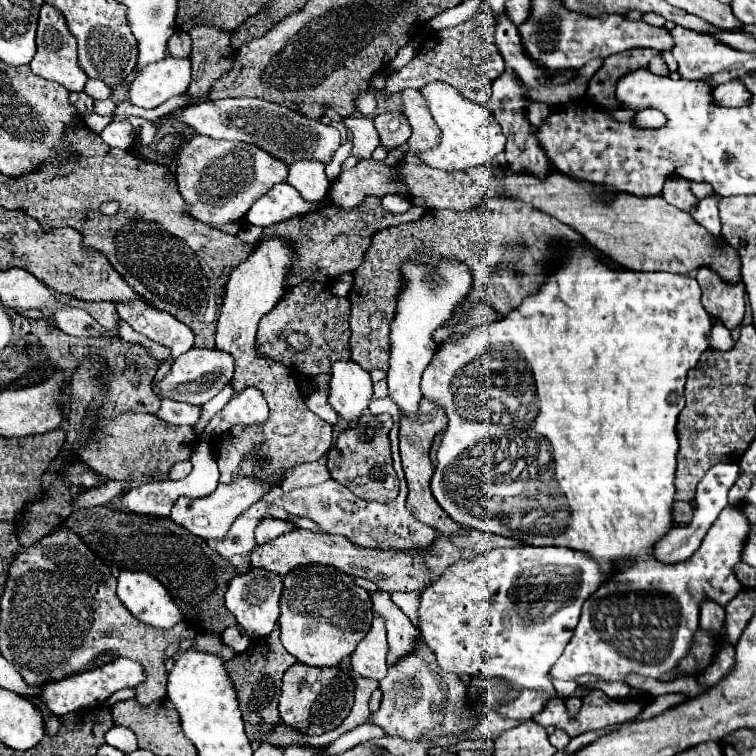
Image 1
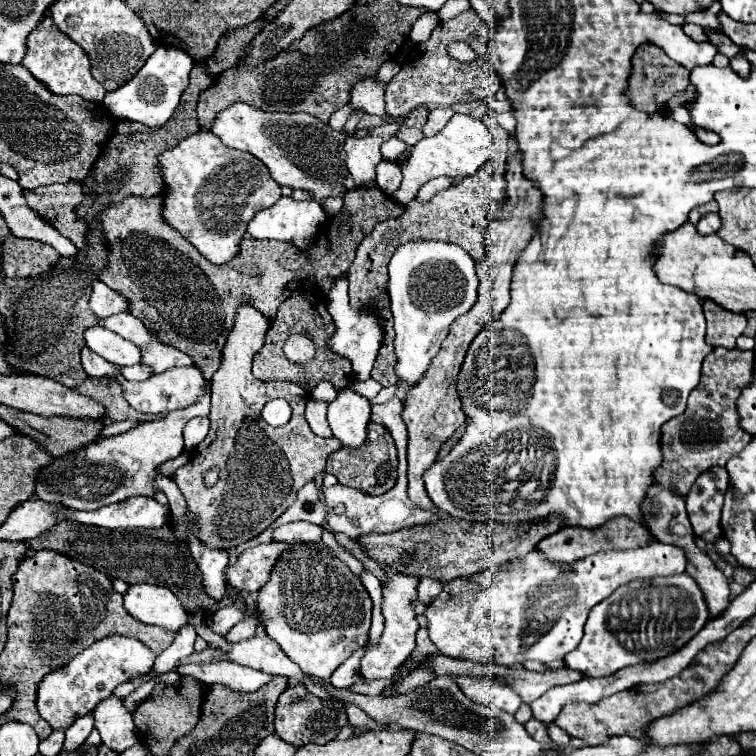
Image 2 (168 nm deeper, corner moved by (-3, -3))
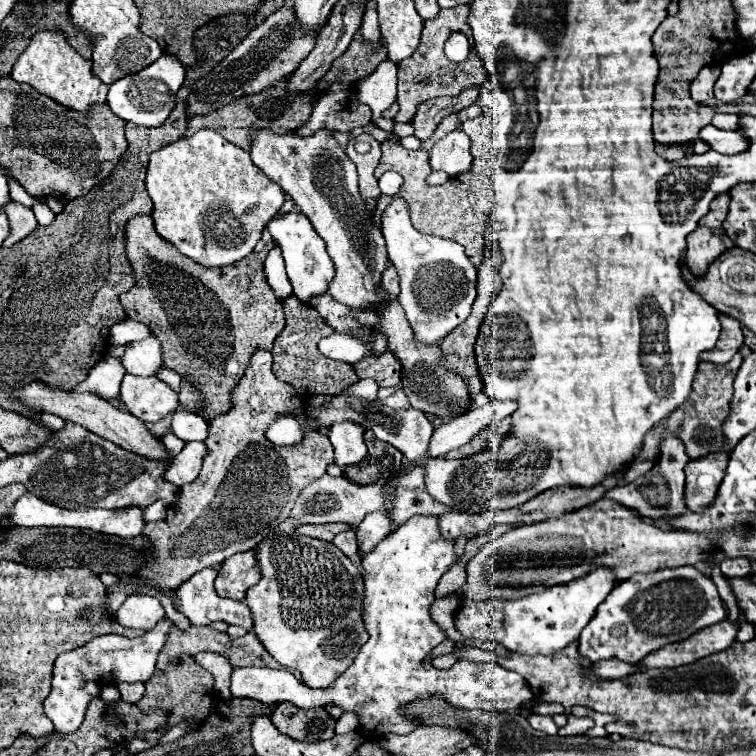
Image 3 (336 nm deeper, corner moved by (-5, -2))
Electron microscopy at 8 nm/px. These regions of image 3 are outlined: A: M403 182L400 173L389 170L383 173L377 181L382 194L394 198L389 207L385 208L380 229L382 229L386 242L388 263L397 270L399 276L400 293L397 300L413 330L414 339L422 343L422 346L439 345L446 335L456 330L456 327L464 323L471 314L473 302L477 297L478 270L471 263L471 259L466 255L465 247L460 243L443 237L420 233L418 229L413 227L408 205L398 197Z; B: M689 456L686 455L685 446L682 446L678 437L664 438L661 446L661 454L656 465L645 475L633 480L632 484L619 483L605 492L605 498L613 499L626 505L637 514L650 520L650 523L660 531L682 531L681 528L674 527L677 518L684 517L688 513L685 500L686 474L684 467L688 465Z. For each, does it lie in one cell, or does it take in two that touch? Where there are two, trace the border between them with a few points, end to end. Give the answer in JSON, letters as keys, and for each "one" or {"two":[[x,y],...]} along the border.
{"A":"one","B":"one"}

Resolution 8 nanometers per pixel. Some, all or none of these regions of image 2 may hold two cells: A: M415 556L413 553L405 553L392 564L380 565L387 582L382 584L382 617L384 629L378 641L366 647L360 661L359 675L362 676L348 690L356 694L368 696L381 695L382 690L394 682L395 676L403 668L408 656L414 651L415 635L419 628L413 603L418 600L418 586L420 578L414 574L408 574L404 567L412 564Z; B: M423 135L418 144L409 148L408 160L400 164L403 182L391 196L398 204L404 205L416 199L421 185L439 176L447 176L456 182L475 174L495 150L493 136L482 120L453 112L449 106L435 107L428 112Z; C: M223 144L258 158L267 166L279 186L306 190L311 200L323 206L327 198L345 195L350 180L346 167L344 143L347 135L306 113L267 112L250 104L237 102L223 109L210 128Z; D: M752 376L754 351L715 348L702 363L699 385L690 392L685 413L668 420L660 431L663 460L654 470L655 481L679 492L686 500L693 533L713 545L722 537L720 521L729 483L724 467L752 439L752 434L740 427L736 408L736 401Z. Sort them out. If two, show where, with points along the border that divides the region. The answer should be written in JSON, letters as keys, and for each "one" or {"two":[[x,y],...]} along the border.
{"A":{"two":[[362,677],[369,680],[394,677]]},"B":{"two":[[456,113],[439,131],[424,137]]},"C":"one","D":{"two":[[723,467],[711,466],[706,469],[691,484],[685,498]]}}

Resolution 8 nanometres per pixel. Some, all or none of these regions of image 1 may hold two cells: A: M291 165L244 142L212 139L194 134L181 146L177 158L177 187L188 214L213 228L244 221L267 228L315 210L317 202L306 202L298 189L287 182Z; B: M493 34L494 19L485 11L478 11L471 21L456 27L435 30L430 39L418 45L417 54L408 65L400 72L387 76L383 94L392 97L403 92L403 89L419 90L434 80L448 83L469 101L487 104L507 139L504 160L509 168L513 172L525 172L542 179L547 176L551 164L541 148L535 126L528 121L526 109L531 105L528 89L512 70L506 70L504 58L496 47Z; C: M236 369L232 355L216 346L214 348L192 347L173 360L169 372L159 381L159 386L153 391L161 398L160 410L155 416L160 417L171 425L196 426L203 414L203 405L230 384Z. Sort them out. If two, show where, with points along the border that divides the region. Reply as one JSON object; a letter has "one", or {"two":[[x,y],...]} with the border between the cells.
{"A":{"two":[[286,181],[277,182],[260,196],[245,212],[243,219]]},"B":{"two":[[505,71],[491,83],[490,102],[487,104]]},"C":{"two":[[160,397],[168,396],[176,401],[191,402],[202,406]]}}

